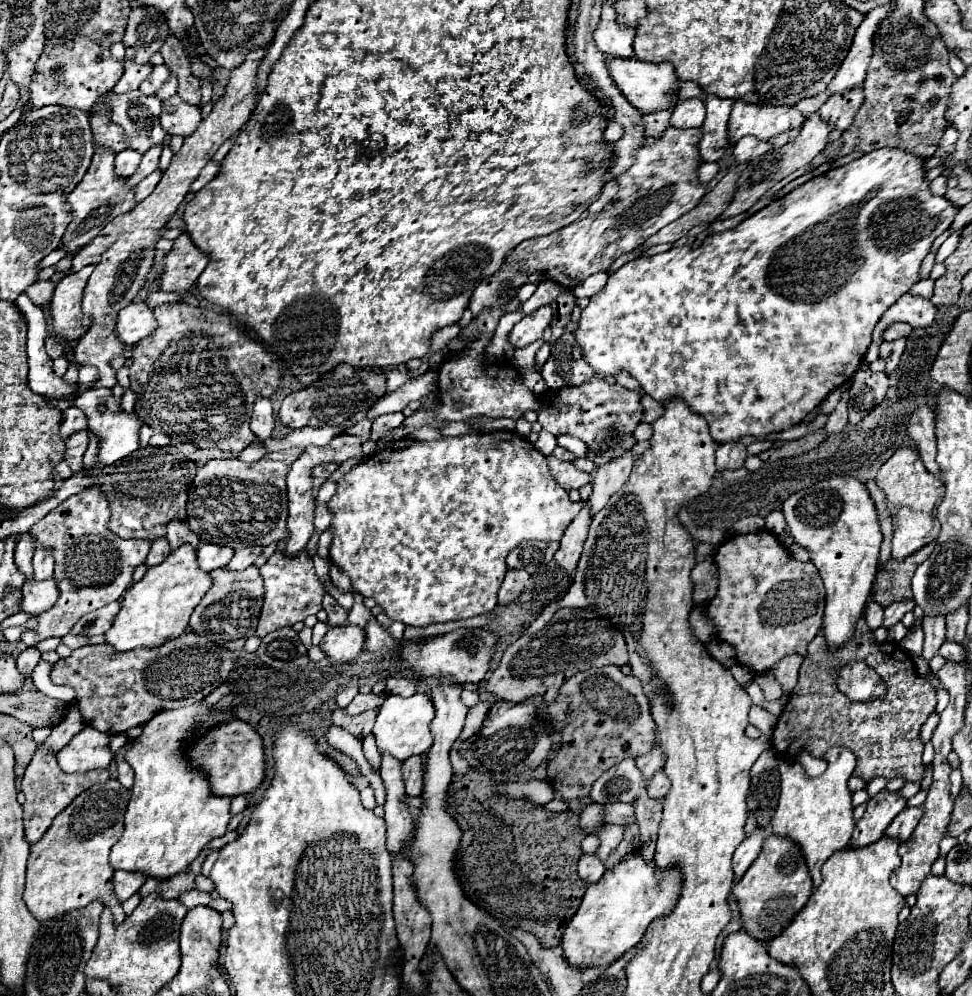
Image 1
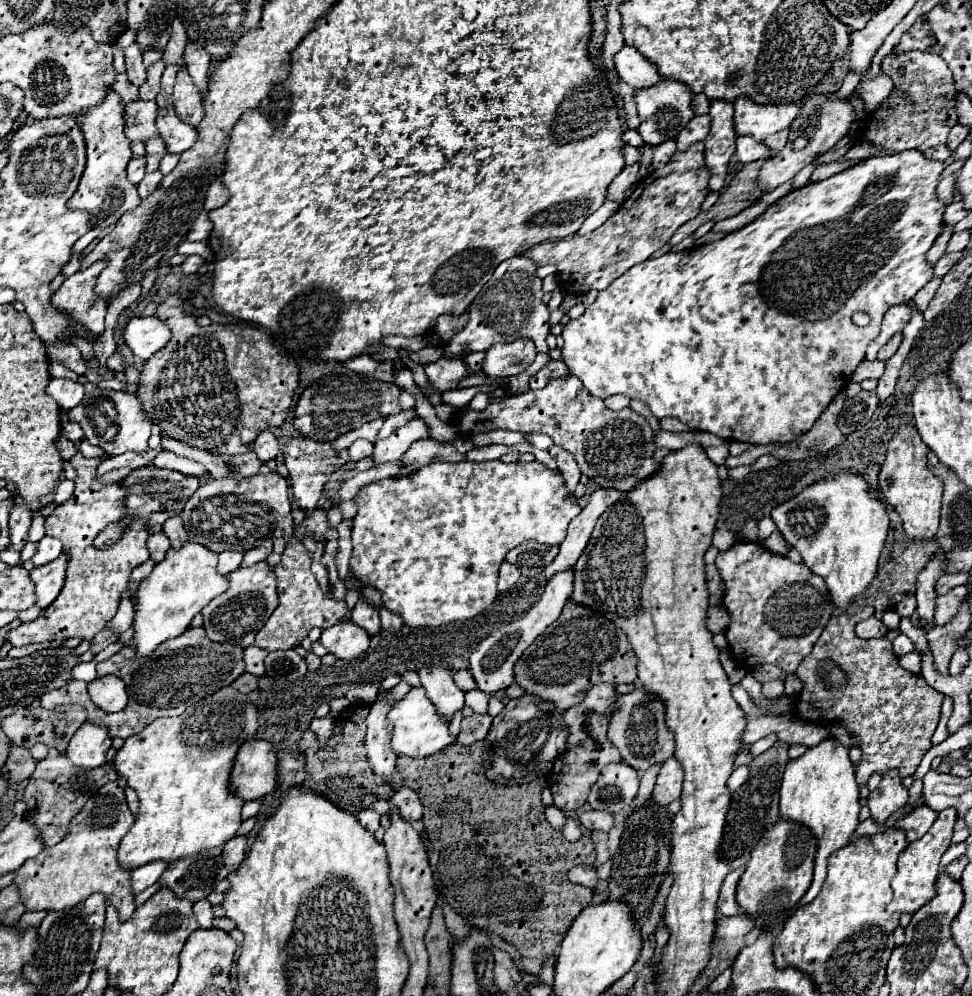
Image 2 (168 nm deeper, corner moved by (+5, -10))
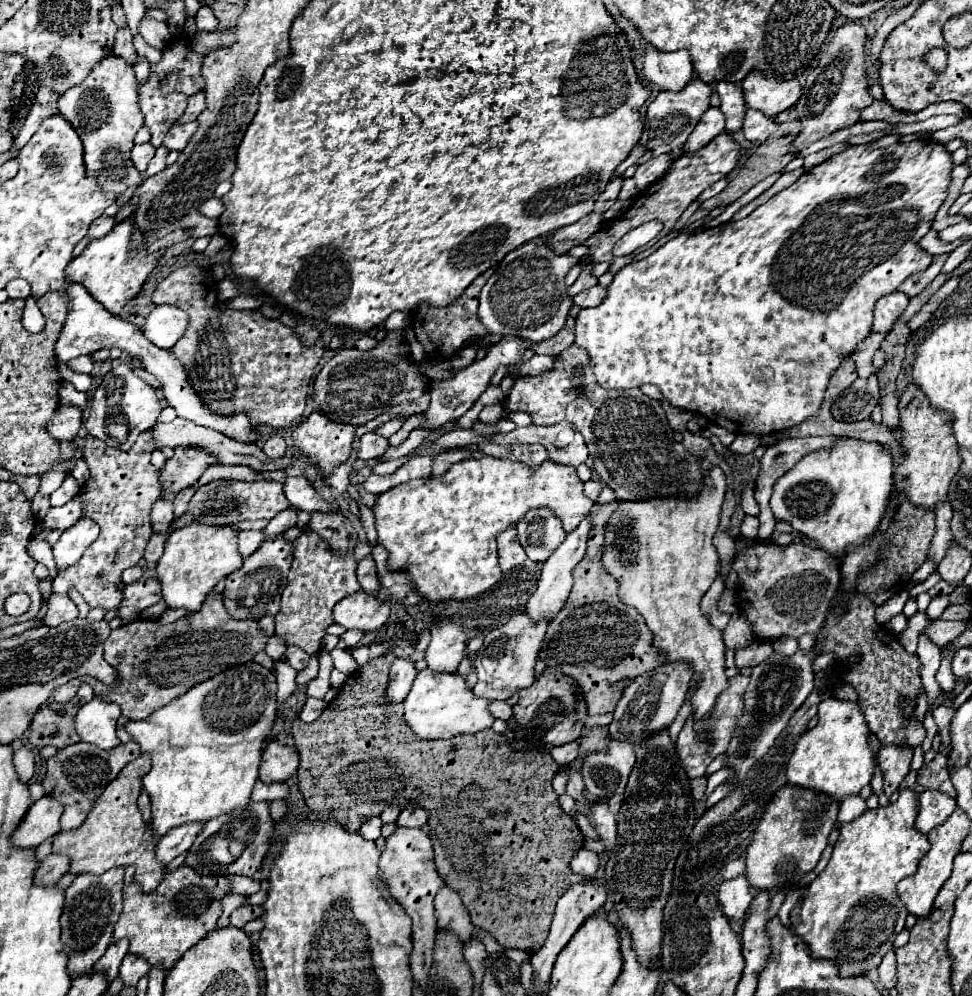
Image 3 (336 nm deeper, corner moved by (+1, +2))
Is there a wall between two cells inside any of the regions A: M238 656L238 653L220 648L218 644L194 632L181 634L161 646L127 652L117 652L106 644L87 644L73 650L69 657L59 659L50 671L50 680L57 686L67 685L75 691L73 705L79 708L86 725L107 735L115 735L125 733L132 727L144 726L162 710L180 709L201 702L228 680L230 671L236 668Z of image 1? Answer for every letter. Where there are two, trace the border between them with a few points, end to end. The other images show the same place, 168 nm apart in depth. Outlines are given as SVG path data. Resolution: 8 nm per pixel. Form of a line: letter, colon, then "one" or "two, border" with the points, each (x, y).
A: one

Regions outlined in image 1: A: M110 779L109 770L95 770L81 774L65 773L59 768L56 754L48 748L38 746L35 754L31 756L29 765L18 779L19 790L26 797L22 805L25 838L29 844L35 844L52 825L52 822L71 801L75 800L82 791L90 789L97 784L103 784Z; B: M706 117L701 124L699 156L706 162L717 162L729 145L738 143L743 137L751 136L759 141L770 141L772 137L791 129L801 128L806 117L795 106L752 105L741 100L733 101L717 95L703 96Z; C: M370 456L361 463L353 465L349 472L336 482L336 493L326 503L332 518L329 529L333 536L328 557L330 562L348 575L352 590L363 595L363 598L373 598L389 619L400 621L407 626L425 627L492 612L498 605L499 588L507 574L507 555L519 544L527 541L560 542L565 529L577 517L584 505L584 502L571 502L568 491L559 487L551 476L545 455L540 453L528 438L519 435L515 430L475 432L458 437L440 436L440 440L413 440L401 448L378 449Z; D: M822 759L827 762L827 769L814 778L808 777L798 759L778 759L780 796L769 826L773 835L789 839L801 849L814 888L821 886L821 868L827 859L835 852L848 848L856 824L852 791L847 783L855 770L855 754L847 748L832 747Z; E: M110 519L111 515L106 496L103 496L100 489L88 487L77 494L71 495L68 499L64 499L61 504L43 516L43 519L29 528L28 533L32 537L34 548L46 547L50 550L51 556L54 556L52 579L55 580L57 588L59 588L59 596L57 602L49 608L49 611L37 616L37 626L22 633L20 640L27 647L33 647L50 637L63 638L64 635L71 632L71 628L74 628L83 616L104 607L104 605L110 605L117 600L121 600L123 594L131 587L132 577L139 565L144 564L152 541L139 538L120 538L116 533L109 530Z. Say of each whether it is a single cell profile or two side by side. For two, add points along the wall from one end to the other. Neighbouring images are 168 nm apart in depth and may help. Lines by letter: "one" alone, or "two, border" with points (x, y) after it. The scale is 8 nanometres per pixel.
A: one
B: two, border (733, 101), (726, 129), (730, 144)
C: one
D: one
E: one

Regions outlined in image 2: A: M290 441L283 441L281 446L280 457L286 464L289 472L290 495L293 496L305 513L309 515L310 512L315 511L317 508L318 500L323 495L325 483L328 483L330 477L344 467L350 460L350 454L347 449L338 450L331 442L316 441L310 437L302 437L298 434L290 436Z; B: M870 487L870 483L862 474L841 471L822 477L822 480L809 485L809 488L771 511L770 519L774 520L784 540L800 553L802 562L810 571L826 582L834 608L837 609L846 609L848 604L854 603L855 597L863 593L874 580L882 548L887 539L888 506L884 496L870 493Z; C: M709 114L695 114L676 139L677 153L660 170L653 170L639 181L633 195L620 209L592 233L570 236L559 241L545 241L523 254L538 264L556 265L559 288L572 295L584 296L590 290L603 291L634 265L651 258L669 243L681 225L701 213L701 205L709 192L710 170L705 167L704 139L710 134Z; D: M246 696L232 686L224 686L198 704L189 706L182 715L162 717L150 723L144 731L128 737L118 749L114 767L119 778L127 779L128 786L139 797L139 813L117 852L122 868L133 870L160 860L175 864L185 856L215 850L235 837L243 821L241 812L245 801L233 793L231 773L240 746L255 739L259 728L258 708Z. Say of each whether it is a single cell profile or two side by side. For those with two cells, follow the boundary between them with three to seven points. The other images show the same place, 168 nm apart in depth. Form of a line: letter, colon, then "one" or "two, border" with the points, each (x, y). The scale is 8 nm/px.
A: one
B: one
C: two, border (702, 142), (698, 141), (685, 151), (677, 152)
D: one

